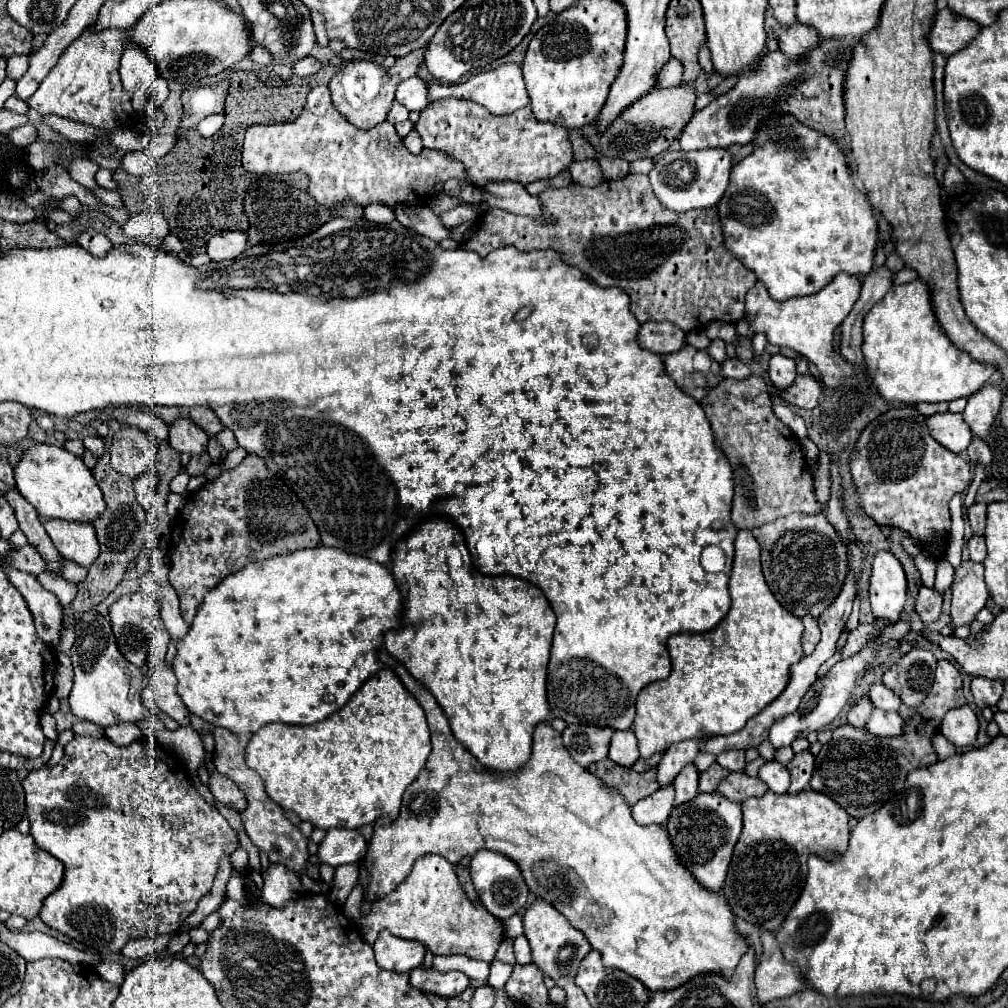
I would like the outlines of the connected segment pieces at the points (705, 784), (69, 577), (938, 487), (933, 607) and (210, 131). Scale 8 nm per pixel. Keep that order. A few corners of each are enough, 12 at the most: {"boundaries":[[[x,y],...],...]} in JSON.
{"boundaries":[[[714,763],[700,775],[700,793],[714,793],[728,769]],[[64,559],[62,577],[78,584],[86,578],[87,569]],[[910,405],[862,431],[866,515],[924,547],[950,529],[970,463]],[[920,589],[916,613],[924,625],[940,617],[944,595]],[[224,115],[202,119],[196,129],[202,137],[212,137],[222,127]]]}

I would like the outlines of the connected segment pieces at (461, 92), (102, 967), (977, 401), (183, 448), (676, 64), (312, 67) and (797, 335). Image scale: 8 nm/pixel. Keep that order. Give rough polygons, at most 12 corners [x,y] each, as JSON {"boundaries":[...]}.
{"boundaries":[[[518,63],[466,83],[428,83],[432,101],[468,99],[492,115],[530,105]],[[112,961],[96,965],[96,973],[114,985],[122,985],[124,969]],[[1000,387],[976,391],[962,413],[972,437],[986,437],[1002,403]],[[186,417],[170,427],[168,443],[190,457],[208,451],[210,437]],[[670,59],[658,73],[656,87],[678,87],[682,63]],[[306,57],[294,65],[300,79],[318,73],[322,67],[314,57]],[[838,273],[820,293],[746,295],[750,331],[812,361],[834,389],[854,369],[832,349],[860,279]]]}

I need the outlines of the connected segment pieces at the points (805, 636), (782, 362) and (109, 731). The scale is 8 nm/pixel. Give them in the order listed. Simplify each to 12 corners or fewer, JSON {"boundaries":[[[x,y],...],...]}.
{"boundaries":[[[812,615],[802,617],[802,649],[810,655],[820,641],[820,629]],[[782,353],[770,359],[768,375],[776,389],[796,379],[794,359]],[[136,723],[106,727],[106,737],[118,745],[130,745],[142,737]]]}

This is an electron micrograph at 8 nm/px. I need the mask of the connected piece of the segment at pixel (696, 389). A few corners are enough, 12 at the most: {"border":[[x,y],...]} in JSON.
{"border":[[692,345],[662,355],[668,377],[700,401],[724,377],[712,361],[710,373],[696,371]]}

